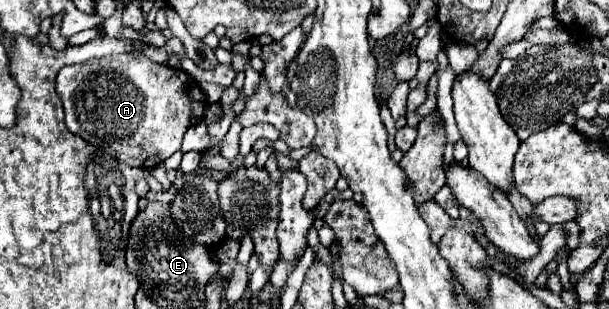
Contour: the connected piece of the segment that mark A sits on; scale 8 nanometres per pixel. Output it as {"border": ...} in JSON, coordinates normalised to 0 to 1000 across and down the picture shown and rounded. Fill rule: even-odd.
{"border":[[[218,175],[153,188],[136,207],[103,214],[94,246],[94,304],[103,330],[107,401],[117,434],[133,440],[159,479],[186,485],[195,524],[222,544],[251,544],[287,498],[297,479],[307,414],[323,408],[337,382],[343,343],[327,265],[320,265],[307,233],[255,207],[245,188],[225,188]]]}

